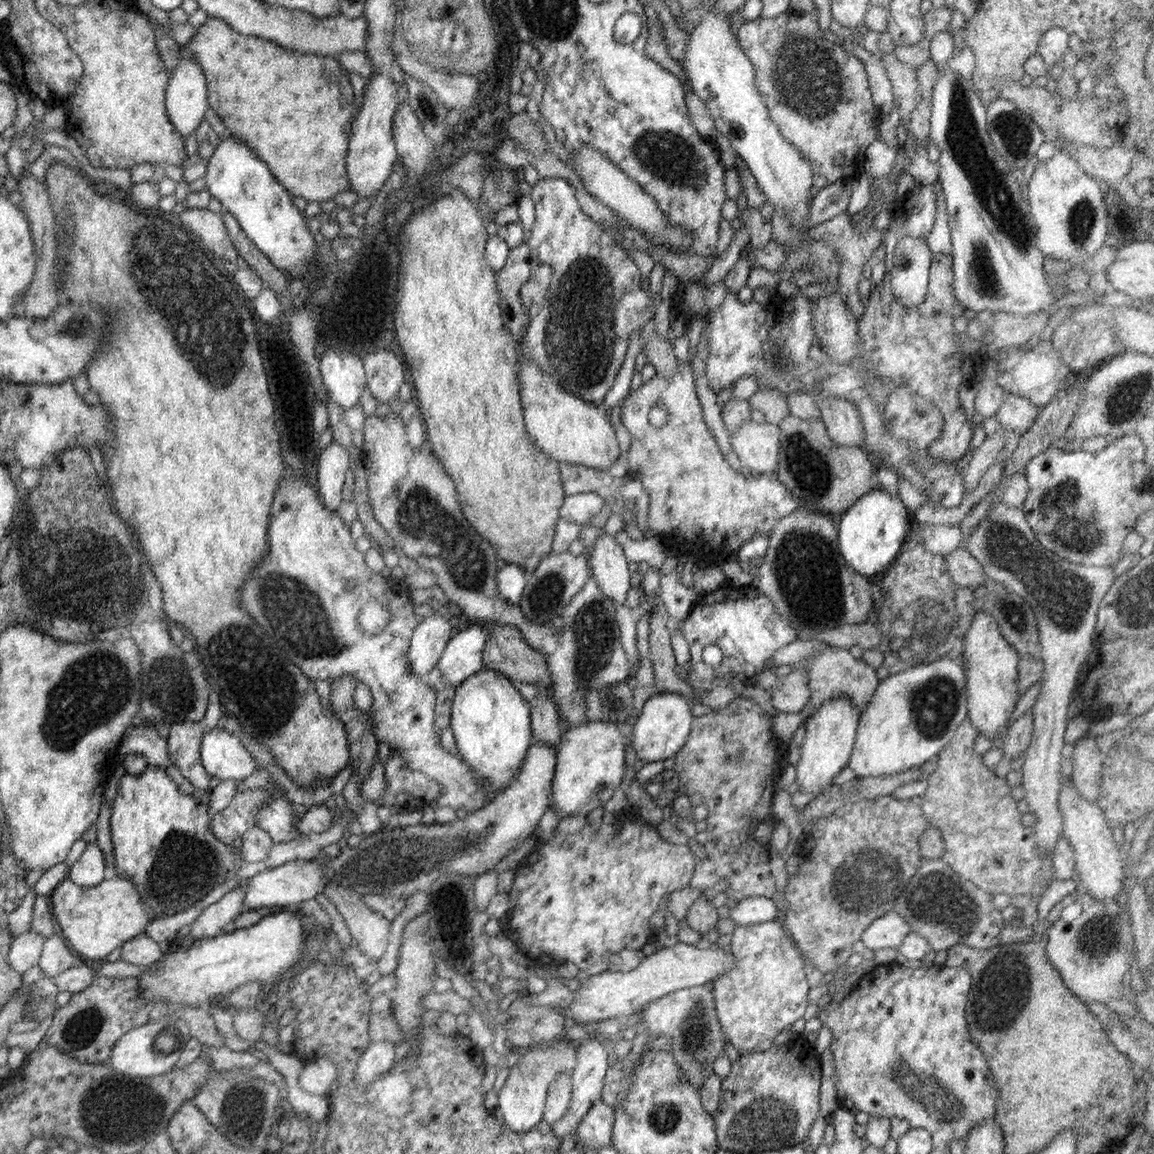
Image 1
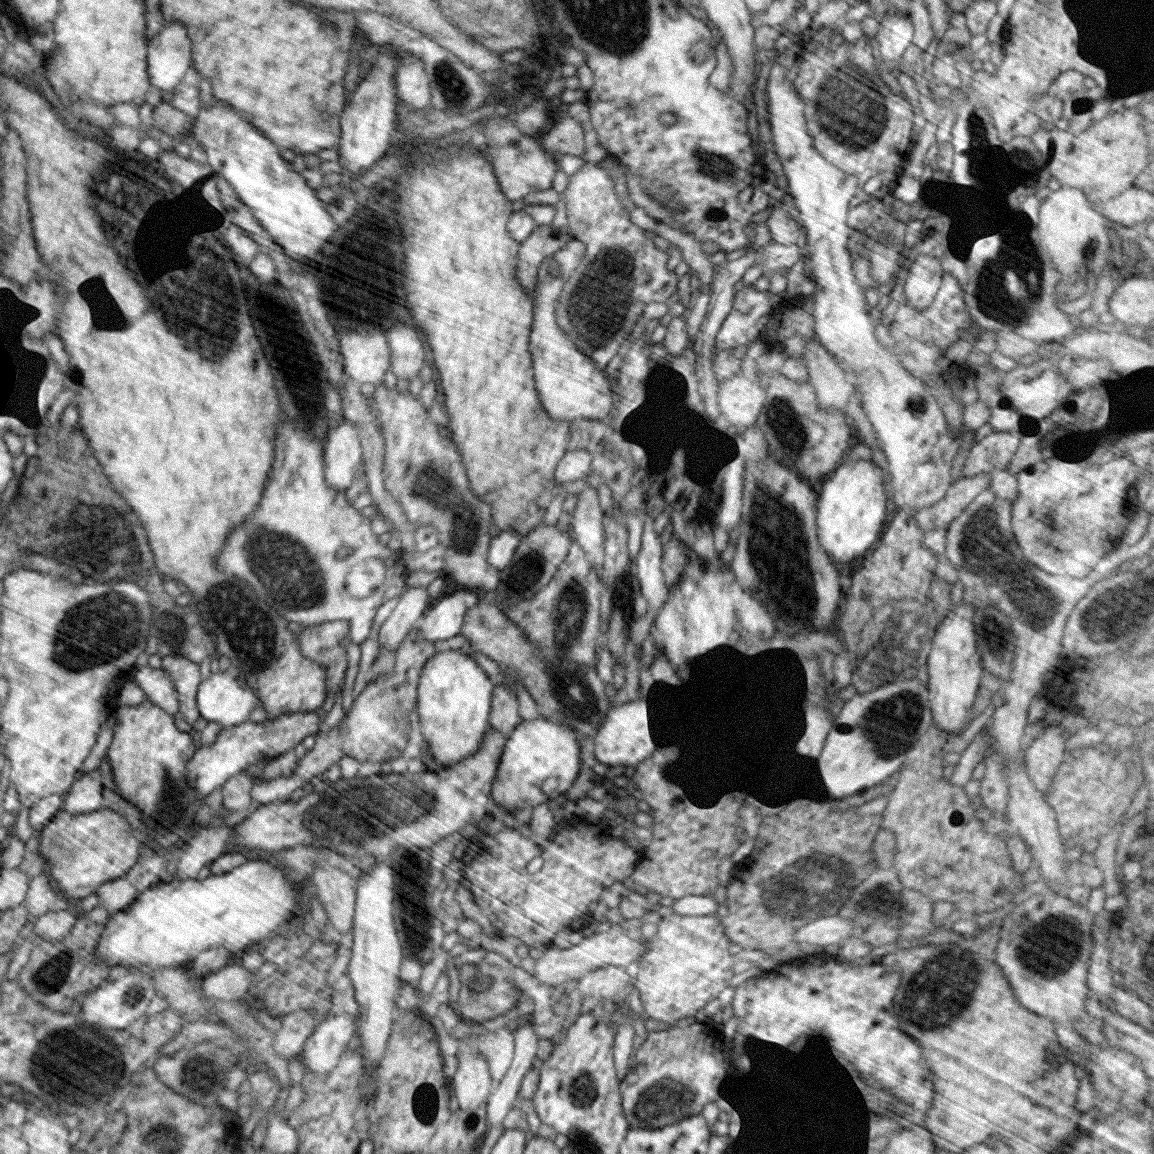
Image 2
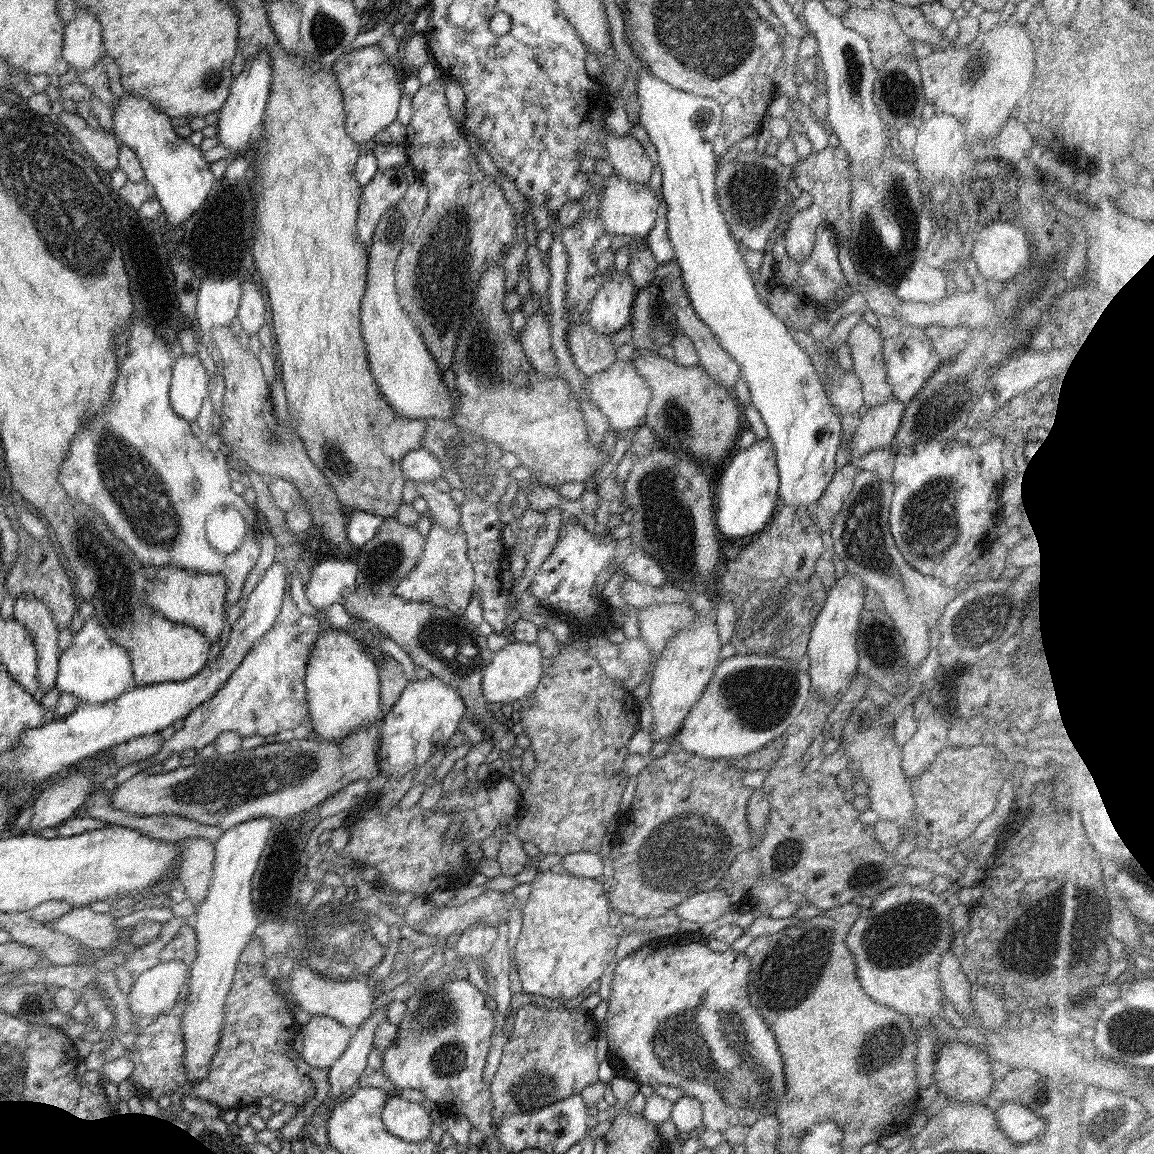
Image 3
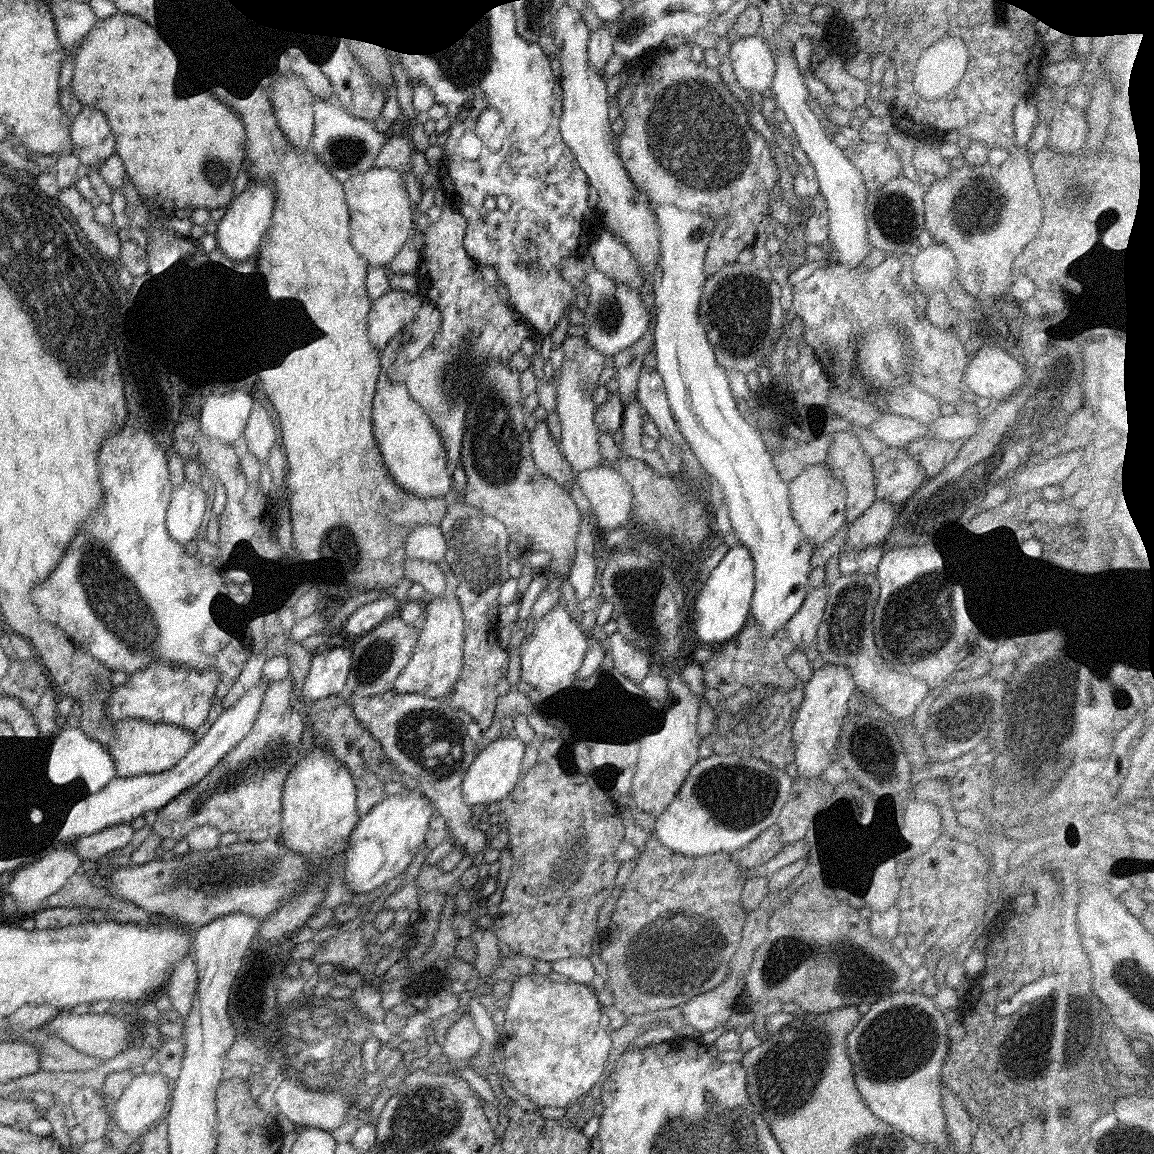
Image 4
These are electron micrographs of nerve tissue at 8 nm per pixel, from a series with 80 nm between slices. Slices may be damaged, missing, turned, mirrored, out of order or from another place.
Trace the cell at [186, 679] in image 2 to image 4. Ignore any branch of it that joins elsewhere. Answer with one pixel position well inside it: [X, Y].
[7, 709]

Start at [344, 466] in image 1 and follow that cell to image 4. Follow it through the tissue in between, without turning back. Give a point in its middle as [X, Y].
[188, 506]

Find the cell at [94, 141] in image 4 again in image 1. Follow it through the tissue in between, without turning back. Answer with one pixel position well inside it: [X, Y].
[186, 92]

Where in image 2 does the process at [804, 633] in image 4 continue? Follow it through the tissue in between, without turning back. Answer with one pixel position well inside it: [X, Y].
[962, 492]

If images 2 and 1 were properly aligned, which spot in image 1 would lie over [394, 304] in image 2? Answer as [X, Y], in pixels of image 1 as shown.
[378, 337]

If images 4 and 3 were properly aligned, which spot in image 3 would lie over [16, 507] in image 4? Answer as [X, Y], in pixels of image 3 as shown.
[20, 381]

